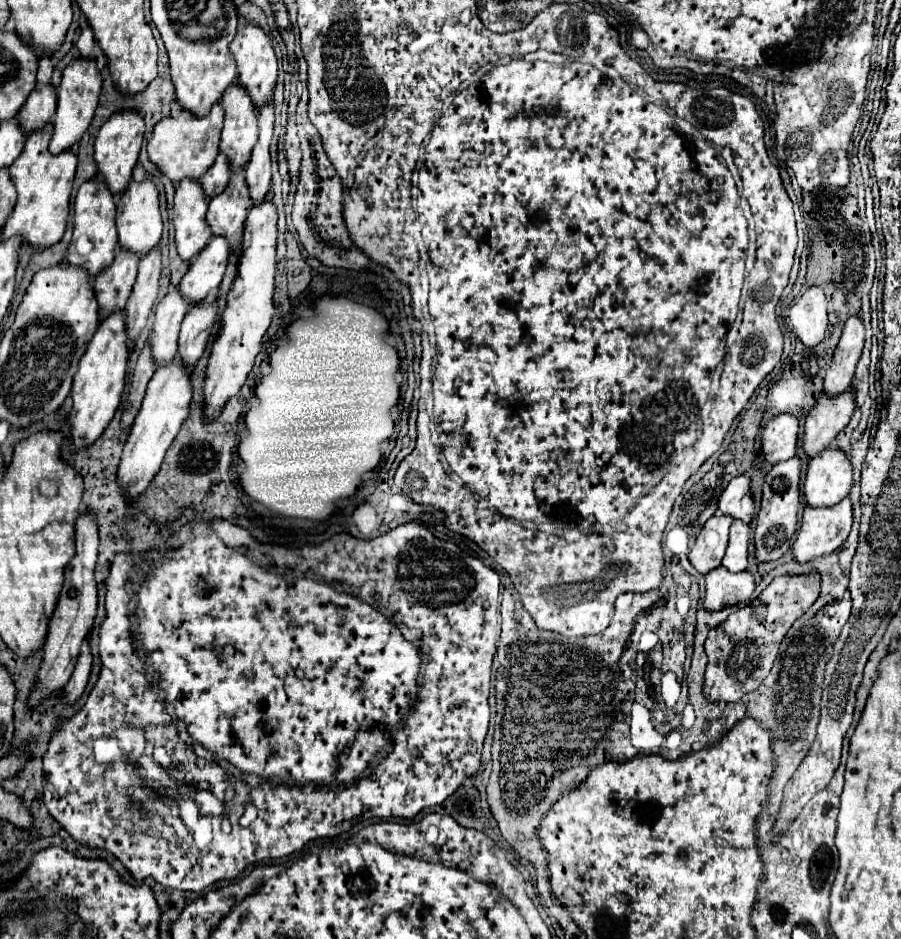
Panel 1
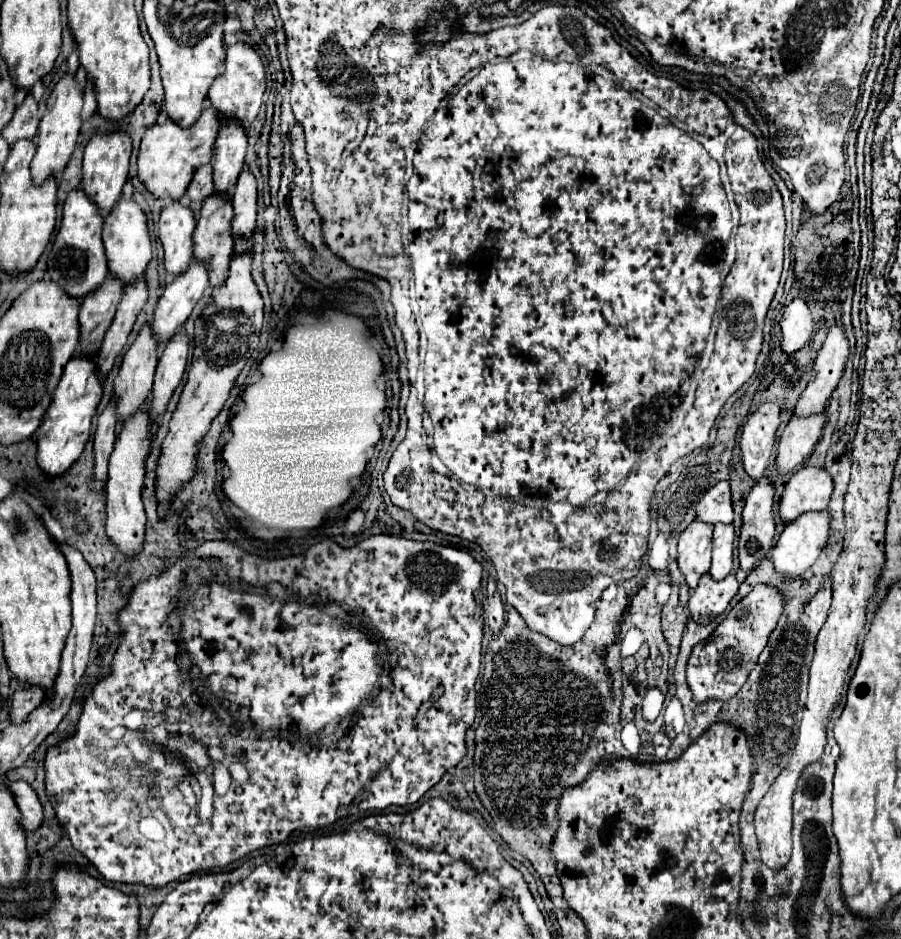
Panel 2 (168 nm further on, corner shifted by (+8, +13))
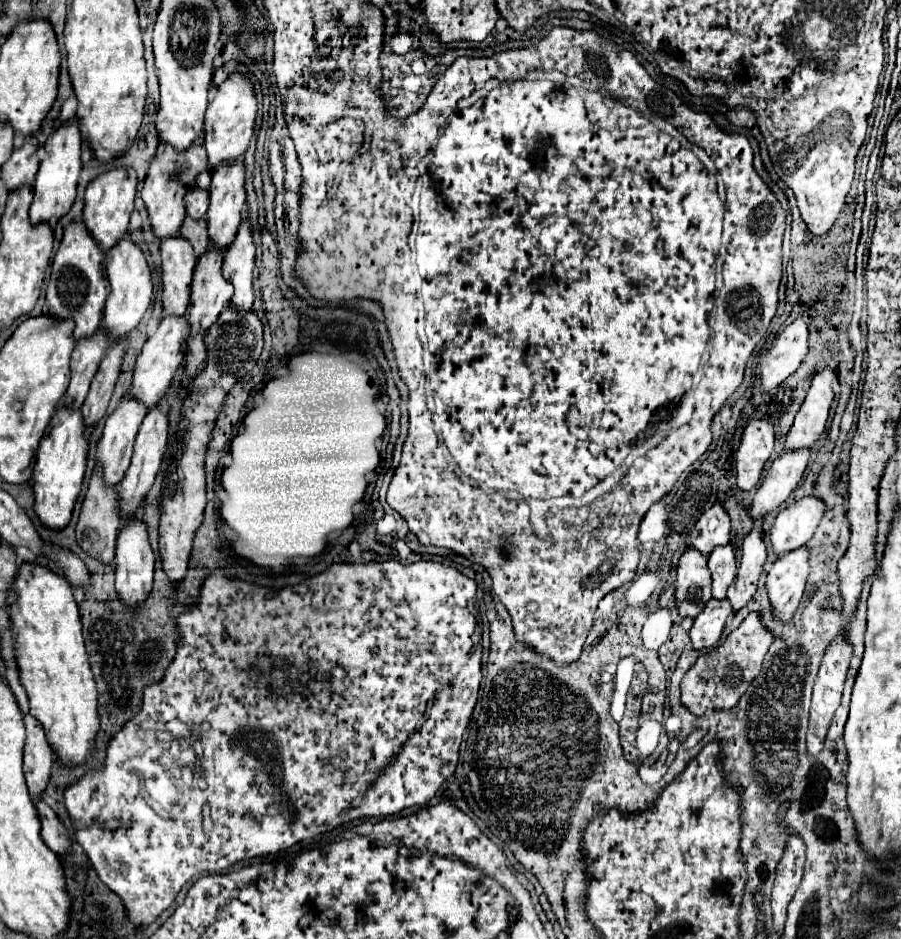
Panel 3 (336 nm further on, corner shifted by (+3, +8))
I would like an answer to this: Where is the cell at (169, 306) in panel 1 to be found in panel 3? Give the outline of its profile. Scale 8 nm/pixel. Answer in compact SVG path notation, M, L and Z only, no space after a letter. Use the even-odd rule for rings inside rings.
M125 394L113 414L107 418L103 436L97 444L95 460L103 466L103 476L109 484L123 480L131 462L133 442L145 414L147 406Z

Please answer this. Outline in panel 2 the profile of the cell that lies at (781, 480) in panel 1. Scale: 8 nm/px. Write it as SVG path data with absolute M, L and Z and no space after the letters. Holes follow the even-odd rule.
M762 477L746 497L742 511L742 529L738 537L740 571L748 573L756 561L768 555L772 543L774 543L774 487L766 477Z

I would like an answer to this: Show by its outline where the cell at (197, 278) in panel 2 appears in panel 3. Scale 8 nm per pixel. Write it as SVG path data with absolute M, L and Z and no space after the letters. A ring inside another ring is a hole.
M165 316L157 328L157 332L145 342L135 370L133 370L133 384L129 394L135 396L137 400L143 400L147 404L147 408L153 408L155 404L161 402L161 398L165 396L167 386L171 384L177 366L183 362L185 350L187 350L187 338L189 338L189 322L185 316Z

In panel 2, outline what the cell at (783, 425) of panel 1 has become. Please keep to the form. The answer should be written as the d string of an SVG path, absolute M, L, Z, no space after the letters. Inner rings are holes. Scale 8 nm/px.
M774 403L760 405L744 423L740 435L740 453L744 471L752 479L760 479L768 465L768 457L774 449L778 427L780 427L780 409Z

